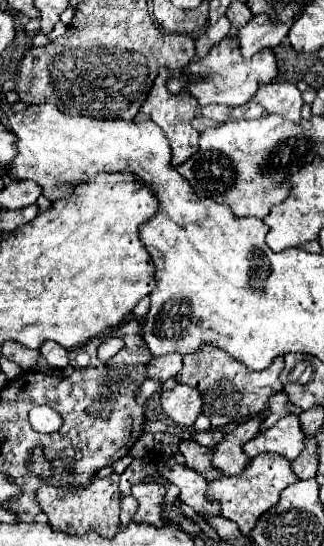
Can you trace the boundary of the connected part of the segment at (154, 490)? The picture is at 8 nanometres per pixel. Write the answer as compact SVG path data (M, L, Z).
M137 483L131 487L131 495L139 501L139 509L133 521L163 527L161 501L165 497L165 487L159 483Z

